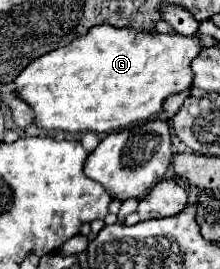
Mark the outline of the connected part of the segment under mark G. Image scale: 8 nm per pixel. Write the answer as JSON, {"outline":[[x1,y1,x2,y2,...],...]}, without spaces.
{"outline":[[96,25,94,29,90,29,86,35,76,37,70,45,56,49,54,53,46,53,46,57,38,57,38,61,32,61,16,79,16,91,20,95,22,101,26,101,32,109,34,109,34,117,36,117,36,125,44,127,44,129,60,129,60,131,94,131,94,133,110,133,110,131,118,131,120,127,128,127,132,123,140,123,140,121,148,121,152,115,162,111,164,101,170,95,176,93,188,93,192,89,192,69,190,63,194,61,194,57,204,49,204,43,200,37,196,35,180,35,180,33,160,33,160,31,144,31,144,29,116,29,110,25]]}

